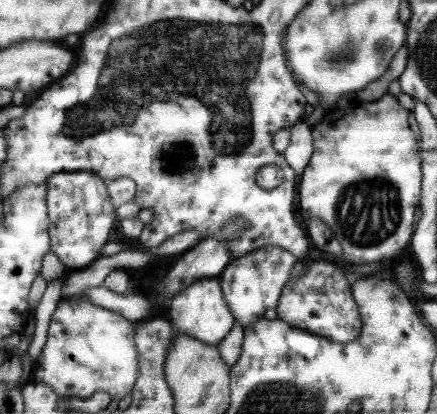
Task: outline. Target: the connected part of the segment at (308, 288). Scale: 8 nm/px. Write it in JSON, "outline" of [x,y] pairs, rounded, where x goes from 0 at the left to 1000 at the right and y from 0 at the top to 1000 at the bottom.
{"outline":[[[712,630],[696,657],[666,671],[645,698],[632,754],[634,766],[666,790],[780,831],[812,824],[828,802],[826,749],[803,713],[794,667],[757,633]]]}

